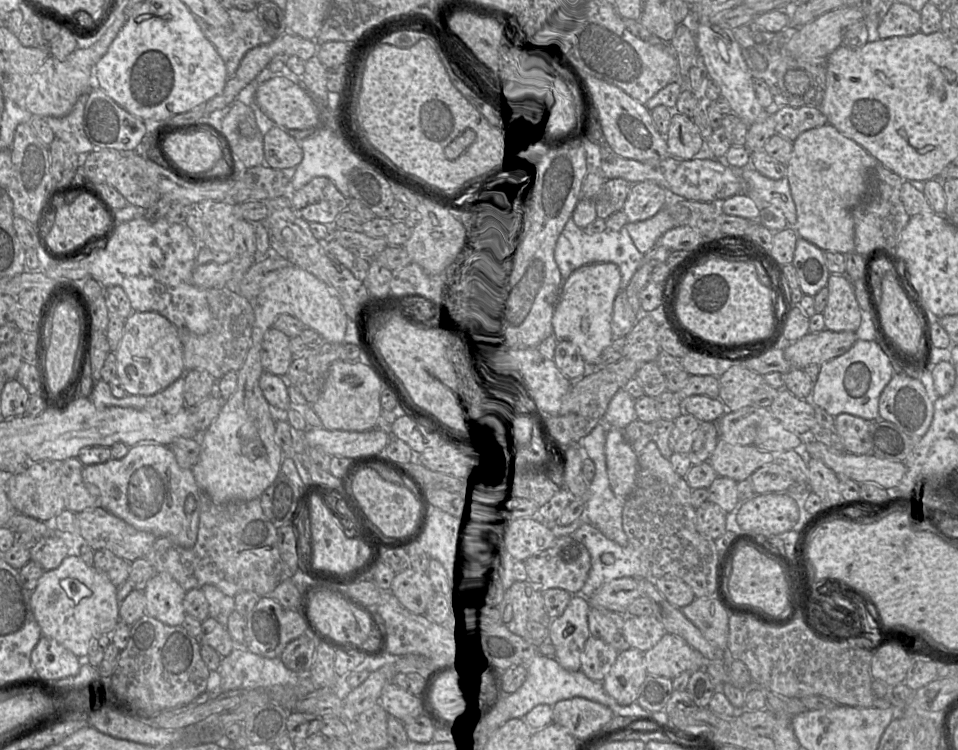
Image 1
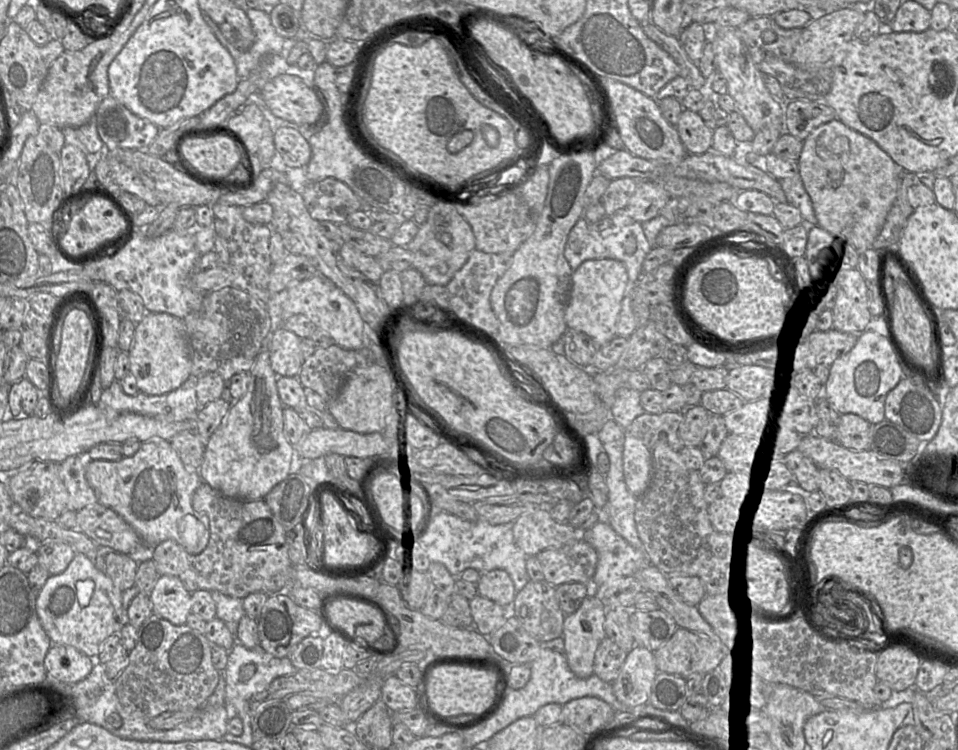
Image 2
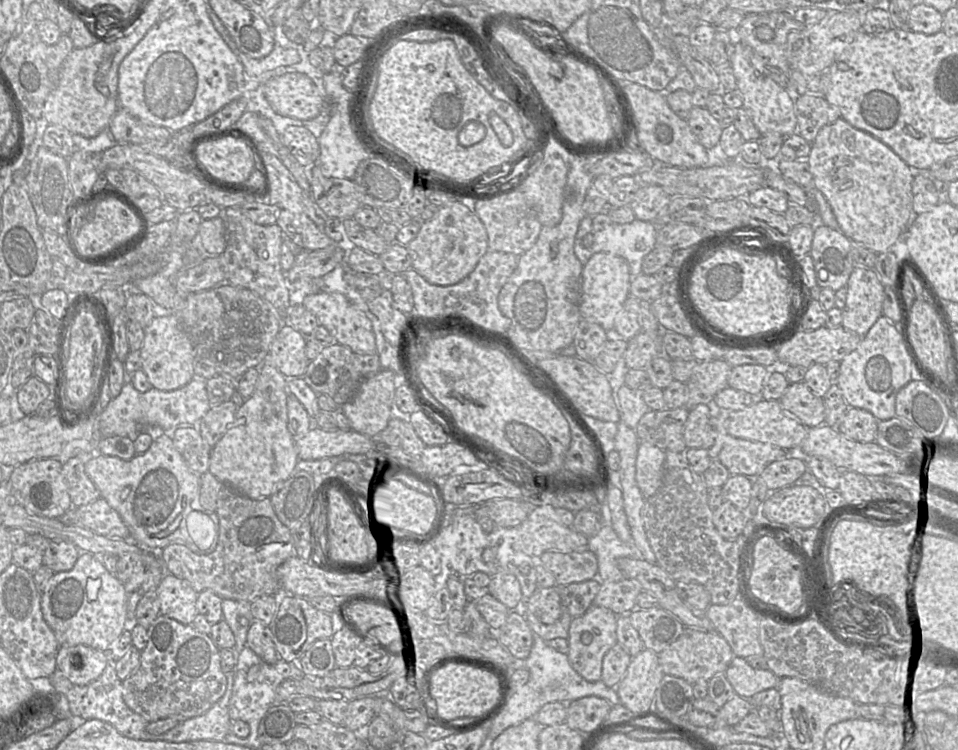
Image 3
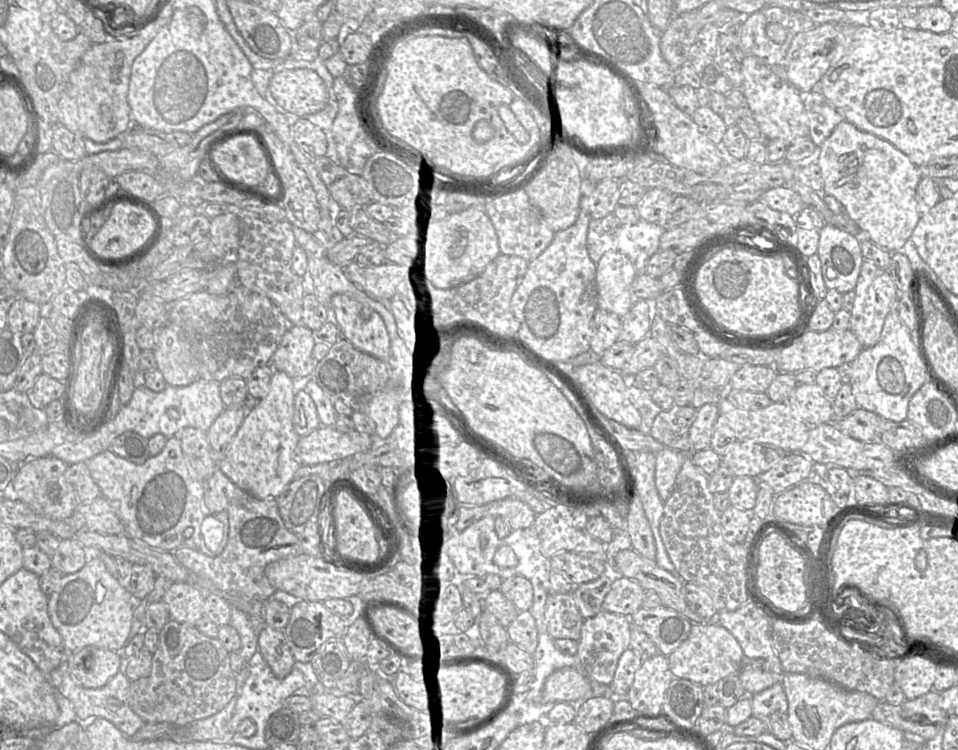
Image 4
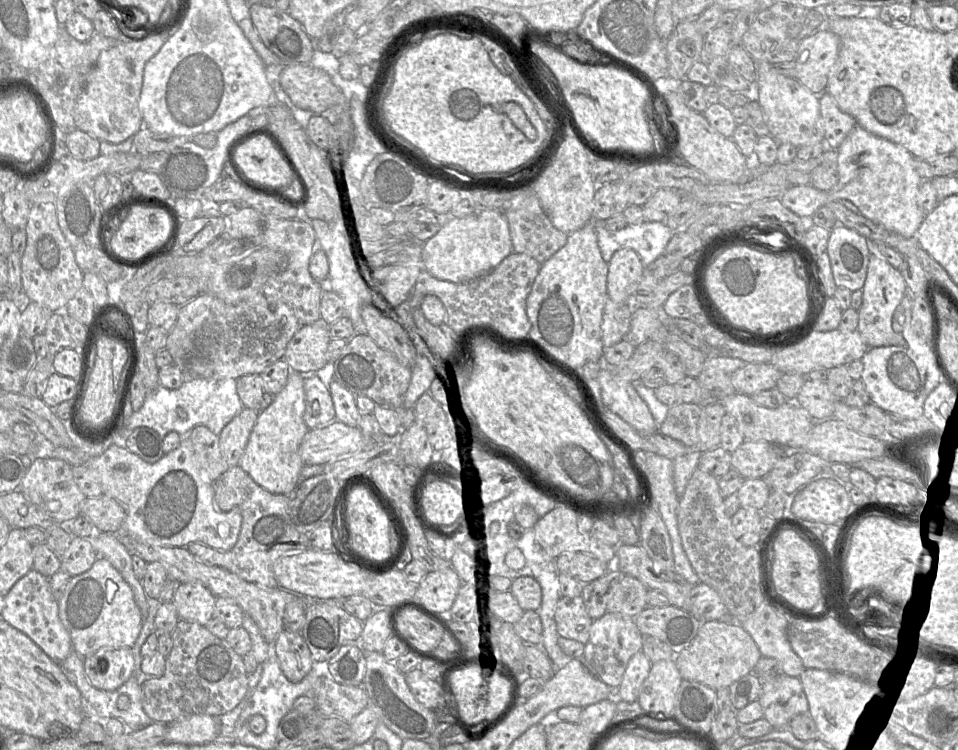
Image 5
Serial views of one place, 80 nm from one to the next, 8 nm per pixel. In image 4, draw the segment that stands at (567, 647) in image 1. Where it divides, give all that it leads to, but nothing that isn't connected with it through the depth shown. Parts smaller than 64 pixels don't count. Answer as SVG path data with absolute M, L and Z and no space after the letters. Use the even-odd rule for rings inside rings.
M601 610L595 616L586 618L582 625L581 635L578 643L576 656L578 657L586 676L600 686L610 686L617 668L617 664L622 653L630 648L631 619L628 616Z

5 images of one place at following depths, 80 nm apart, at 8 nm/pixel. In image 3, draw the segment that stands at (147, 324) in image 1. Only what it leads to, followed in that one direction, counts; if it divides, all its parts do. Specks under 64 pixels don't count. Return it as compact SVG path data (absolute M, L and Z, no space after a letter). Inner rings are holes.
M175 315L157 316L145 328L143 344L139 350L142 360L141 370L152 388L174 391L186 386L195 378L193 348L187 333Z

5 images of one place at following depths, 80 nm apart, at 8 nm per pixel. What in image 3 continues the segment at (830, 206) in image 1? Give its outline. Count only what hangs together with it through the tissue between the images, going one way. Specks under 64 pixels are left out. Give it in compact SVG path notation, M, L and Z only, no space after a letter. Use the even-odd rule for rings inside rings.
M845 119L825 125L811 143L807 157L814 186L828 201L837 220L839 231L851 241L876 252L887 252L901 238L917 214L913 211L912 182L915 171L889 146L873 135L853 127Z

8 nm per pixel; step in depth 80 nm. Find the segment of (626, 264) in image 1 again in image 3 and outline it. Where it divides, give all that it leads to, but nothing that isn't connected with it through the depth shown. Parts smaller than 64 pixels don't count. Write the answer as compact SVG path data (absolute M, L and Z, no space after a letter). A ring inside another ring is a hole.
M585 216L578 227L575 236L574 253L583 266L594 254L607 252L624 259L630 269L632 278L642 273L642 261L656 246L658 226L654 222L635 219L627 224L612 223L602 231L596 232L592 226L592 216Z

